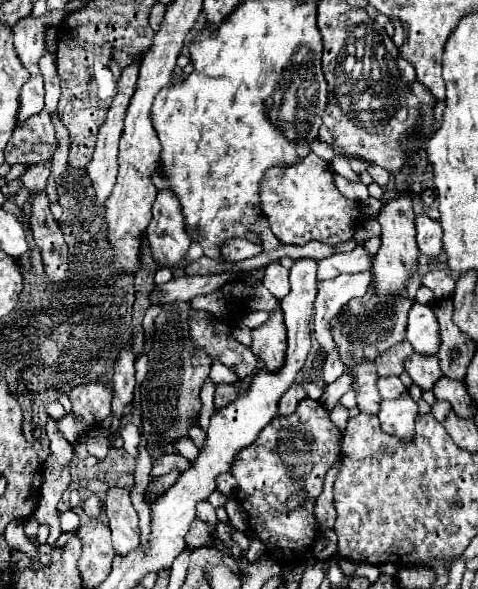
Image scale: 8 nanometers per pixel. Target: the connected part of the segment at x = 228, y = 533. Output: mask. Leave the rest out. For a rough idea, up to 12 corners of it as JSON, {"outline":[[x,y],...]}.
{"outline":[[228,523],[216,525],[216,535],[230,547],[236,557],[242,557],[242,549],[232,539],[232,527]]}

